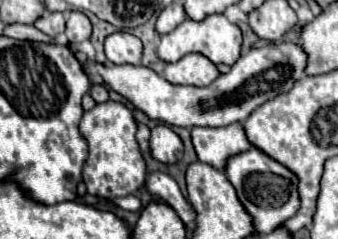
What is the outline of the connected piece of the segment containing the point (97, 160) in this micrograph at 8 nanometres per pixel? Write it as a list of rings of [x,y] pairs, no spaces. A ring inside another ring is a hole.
[[[111,100],[97,104],[93,110],[83,114],[79,132],[89,146],[89,156],[83,166],[83,182],[89,194],[97,198],[117,198],[135,194],[143,186],[147,176],[145,162],[135,140],[137,124],[133,112],[127,106]]]

